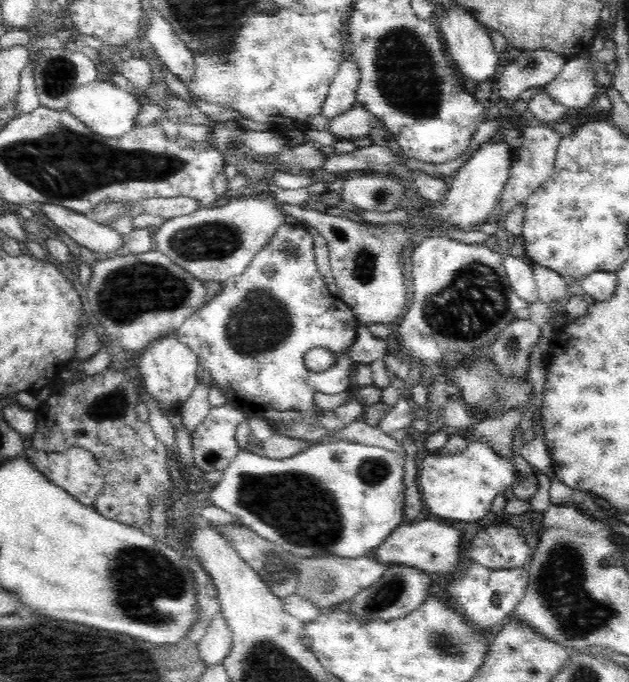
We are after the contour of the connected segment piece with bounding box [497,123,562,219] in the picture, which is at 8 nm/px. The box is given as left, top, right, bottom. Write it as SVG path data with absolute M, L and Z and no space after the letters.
M549 123L546 126L528 126L522 130L525 140L520 148L513 149L510 177L502 190L497 218L504 218L518 205L524 205L528 198L552 175L556 162L556 151L562 136Z

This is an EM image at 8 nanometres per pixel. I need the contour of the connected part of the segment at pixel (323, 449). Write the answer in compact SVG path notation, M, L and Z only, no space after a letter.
M336 440L328 443L321 442L316 446L312 446L312 448L308 448L308 450L304 450L304 452L290 458L284 458L284 460L270 460L265 456L247 452L246 449L240 450L238 455L232 459L230 466L223 470L223 477L209 492L209 498L215 506L239 518L239 522L245 527L252 529L262 538L281 546L284 550L296 556L305 558L327 556L354 558L374 555L376 548L388 538L389 534L392 534L392 530L396 530L396 526L400 526L405 522L404 498L406 498L406 495L404 495L402 480L404 480L404 465L402 459L396 453L384 450L384 448L378 448L378 446L364 446L364 444Z

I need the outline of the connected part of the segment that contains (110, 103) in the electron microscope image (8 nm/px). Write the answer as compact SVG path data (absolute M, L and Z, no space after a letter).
M96 80L74 89L69 95L66 109L92 132L106 138L120 138L136 126L136 116L140 112L141 103L134 92L122 90L110 80Z

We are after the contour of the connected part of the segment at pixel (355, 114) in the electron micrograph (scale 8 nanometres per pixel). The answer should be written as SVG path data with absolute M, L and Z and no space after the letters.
M356 102L348 112L329 120L328 131L342 141L364 143L364 137L369 136L376 122L375 116Z

